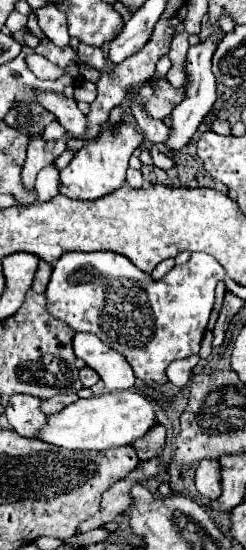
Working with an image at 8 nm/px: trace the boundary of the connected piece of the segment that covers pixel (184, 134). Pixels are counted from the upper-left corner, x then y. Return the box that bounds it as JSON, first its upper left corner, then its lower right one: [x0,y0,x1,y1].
[165,34,219,148]

